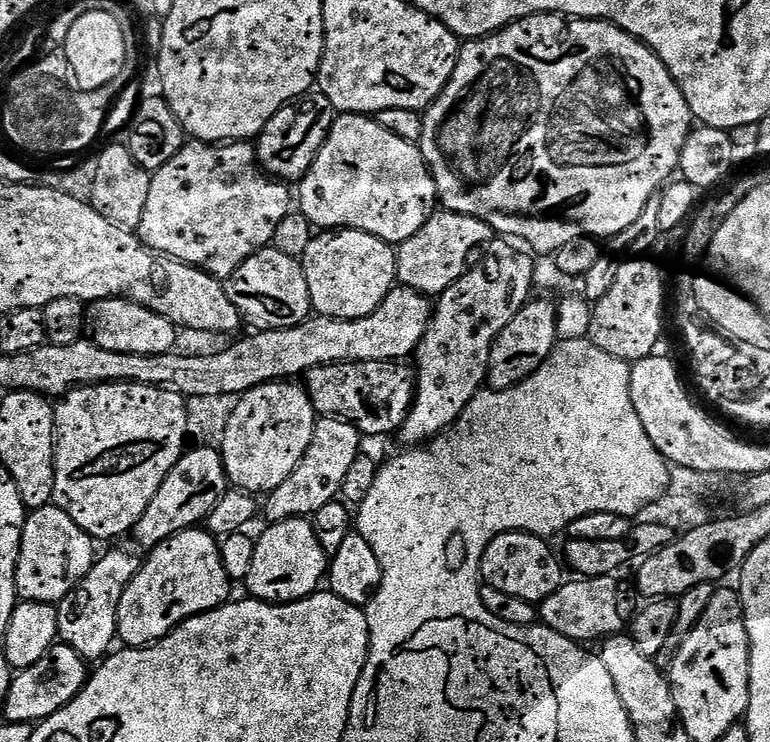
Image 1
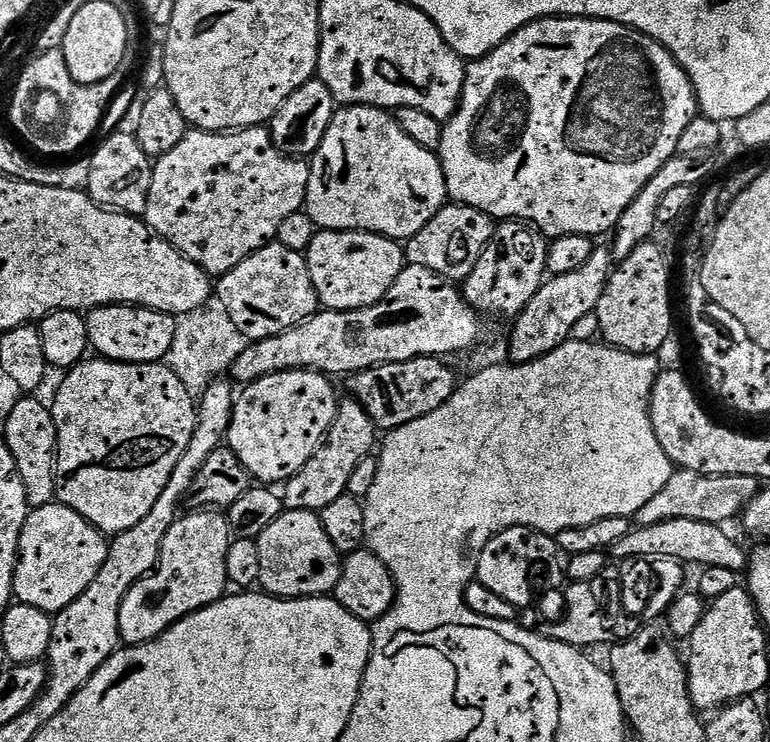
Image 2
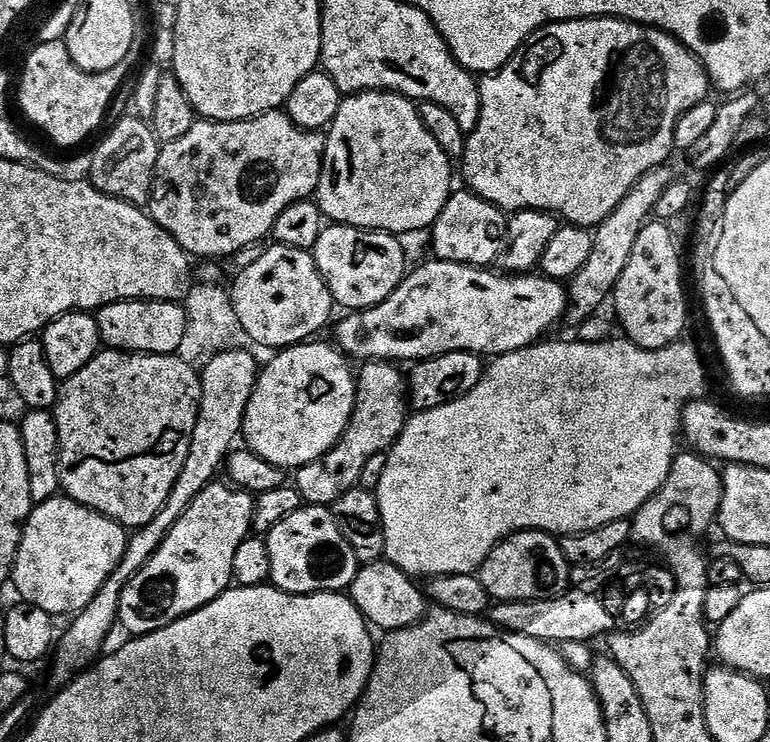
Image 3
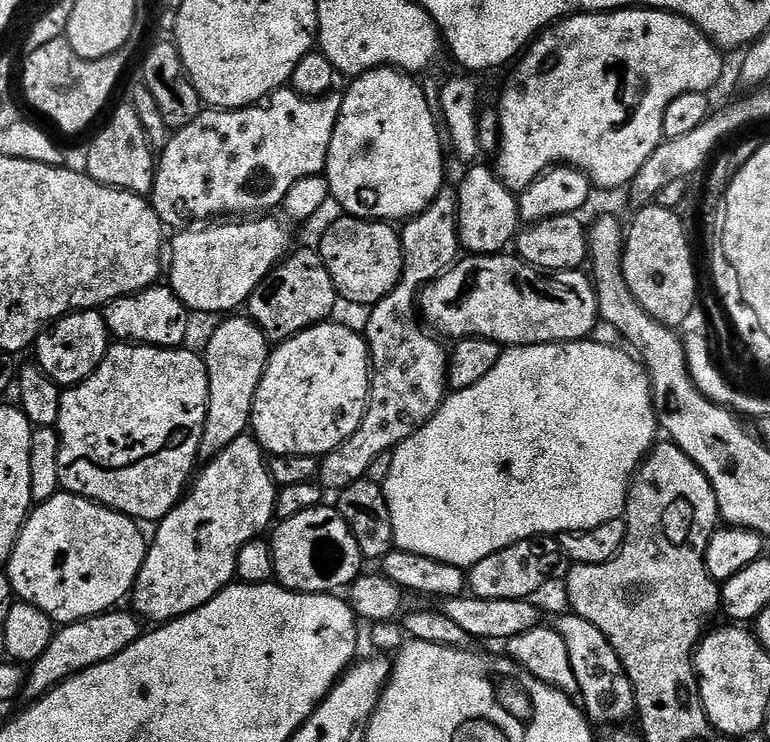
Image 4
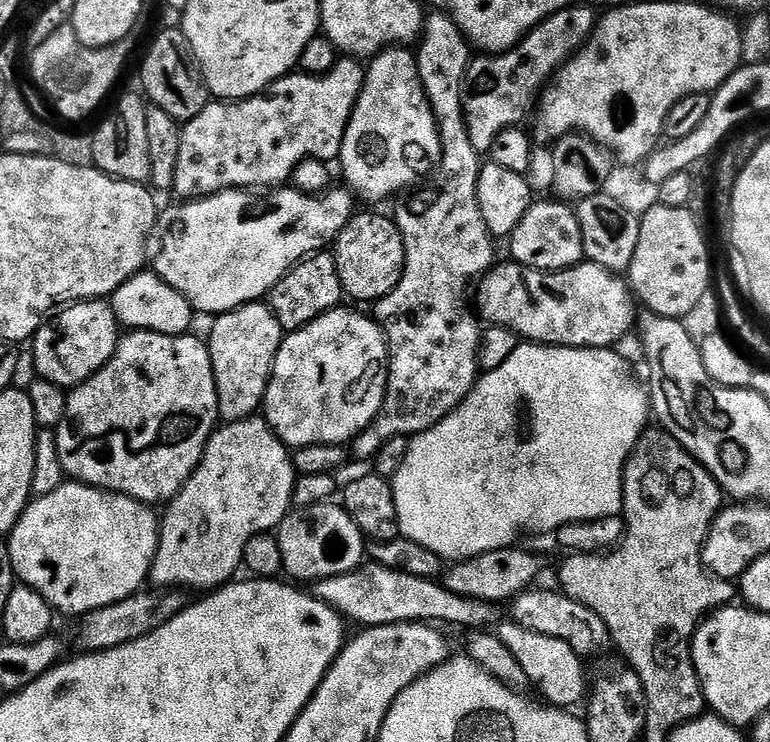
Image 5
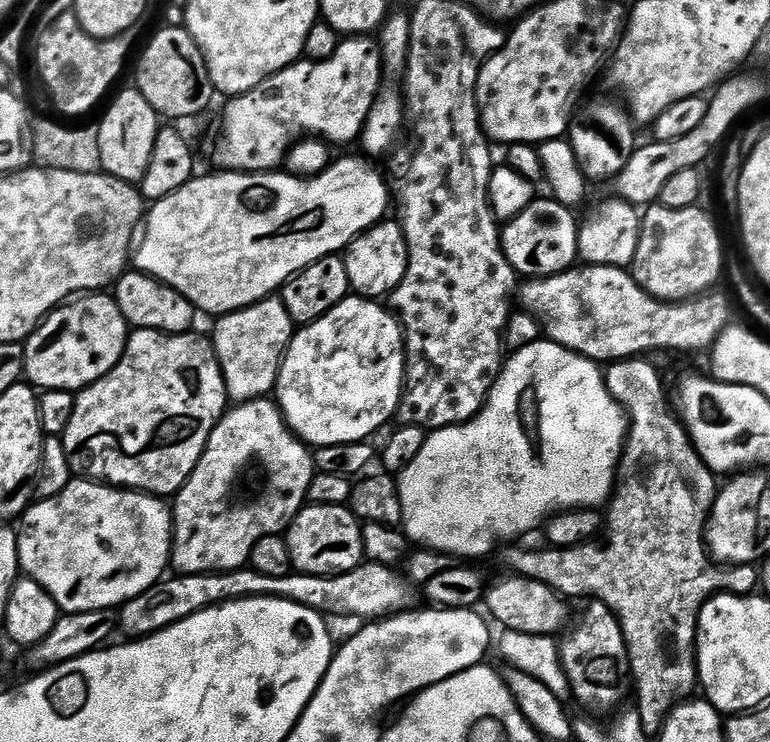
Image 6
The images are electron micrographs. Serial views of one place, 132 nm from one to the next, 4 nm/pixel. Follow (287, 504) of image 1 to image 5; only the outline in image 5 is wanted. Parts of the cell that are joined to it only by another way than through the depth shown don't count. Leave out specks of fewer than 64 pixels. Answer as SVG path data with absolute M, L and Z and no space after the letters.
M439 10L433 11L425 19L419 44L420 77L424 83L424 93L428 95L432 112L440 126L440 144L444 148L444 155L438 161L441 172L440 193L437 196L432 192L418 193L416 200L420 205L395 217L396 225L404 236L408 261L404 265L404 276L400 285L383 300L375 301L374 316L381 325L386 326L386 335L393 354L390 360L390 380L395 391L397 388L400 393L396 396L396 409L377 419L373 427L360 433L354 441L354 447L370 458L375 457L393 437L412 438L430 430L435 424L442 423L471 396L482 372L482 329L480 330L479 318L468 305L468 287L479 276L486 275L496 260L496 248L492 245L494 237L484 220L480 201L482 156L472 141L466 115L464 83L468 80L468 67L472 64L473 45L451 15Z

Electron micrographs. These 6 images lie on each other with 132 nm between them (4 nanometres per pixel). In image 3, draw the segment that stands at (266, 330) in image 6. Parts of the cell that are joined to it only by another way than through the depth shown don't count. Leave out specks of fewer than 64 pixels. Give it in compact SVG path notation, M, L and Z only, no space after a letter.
M244 348L218 354L204 365L200 377L200 413L194 426L194 438L190 442L186 466L182 466L182 474L178 474L178 482L166 506L162 506L159 514L145 528L135 529L129 535L128 549L122 562L116 567L116 573L105 582L100 593L82 611L71 617L72 625L65 632L63 629L54 652L56 665L52 668L52 676L57 680L57 685L67 685L77 673L87 669L105 651L104 643L107 642L112 627L115 629L118 624L122 590L128 585L130 578L134 578L134 574L138 574L138 570L142 570L142 566L150 562L158 546L162 546L166 534L170 534L174 522L178 522L178 518L186 514L190 502L194 502L194 498L198 498L198 494L202 494L202 490L206 490L206 486L217 479L216 471L225 467L234 448L232 443L241 439L246 406L254 394L256 378L261 371L261 365L256 365L255 358Z

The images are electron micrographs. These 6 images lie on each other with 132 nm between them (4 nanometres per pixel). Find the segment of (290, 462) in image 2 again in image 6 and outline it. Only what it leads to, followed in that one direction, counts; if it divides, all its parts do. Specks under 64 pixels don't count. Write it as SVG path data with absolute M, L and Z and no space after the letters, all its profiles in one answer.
M349 294L334 310L330 310L322 318L318 318L312 324L305 324L293 335L288 343L288 351L284 354L284 361L280 363L280 373L276 379L274 389L274 400L281 412L284 413L284 422L291 431L295 432L305 444L316 448L326 446L338 446L339 444L349 444L359 440L367 441L368 436L372 436L388 419L397 415L400 406L400 397L404 395L406 383L406 337L403 327L395 315L387 307L383 308L383 303L372 298L365 298L355 294Z

